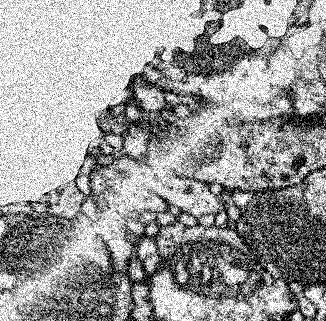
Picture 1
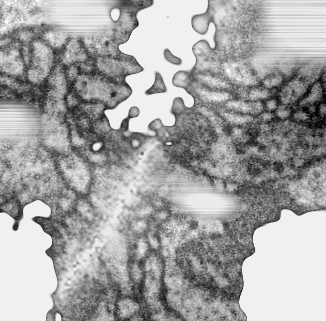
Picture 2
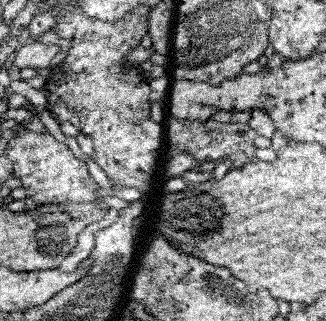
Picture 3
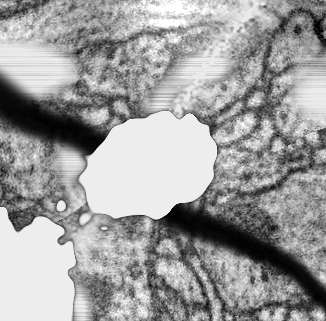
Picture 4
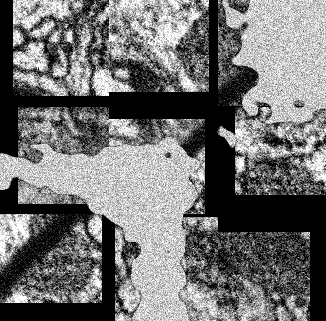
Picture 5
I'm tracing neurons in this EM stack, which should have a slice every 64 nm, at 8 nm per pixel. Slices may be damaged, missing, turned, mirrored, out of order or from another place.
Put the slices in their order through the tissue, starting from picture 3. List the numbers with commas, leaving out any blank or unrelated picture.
3, 4, 2, 5, 1

